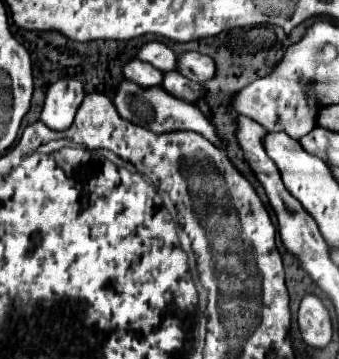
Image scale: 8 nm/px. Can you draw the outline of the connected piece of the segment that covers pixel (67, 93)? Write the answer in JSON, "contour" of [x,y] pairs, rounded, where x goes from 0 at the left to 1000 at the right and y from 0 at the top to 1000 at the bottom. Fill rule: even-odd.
{"contour":[[[174,220],[139,248],[121,337],[156,365],[192,365],[251,270],[245,237],[221,220]]]}

